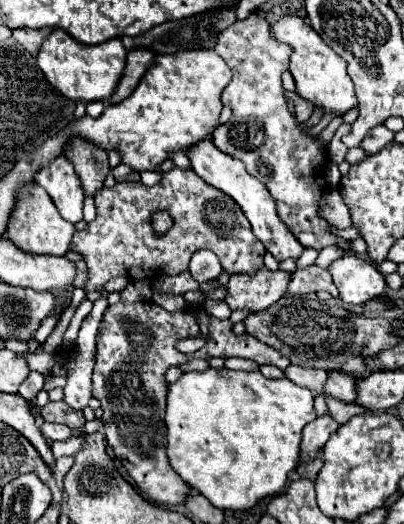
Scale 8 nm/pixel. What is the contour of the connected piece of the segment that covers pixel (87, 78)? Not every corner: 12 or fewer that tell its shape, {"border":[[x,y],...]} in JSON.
{"border":[[53,29],[37,53],[73,101],[107,101],[125,67],[119,39],[83,45]]}

